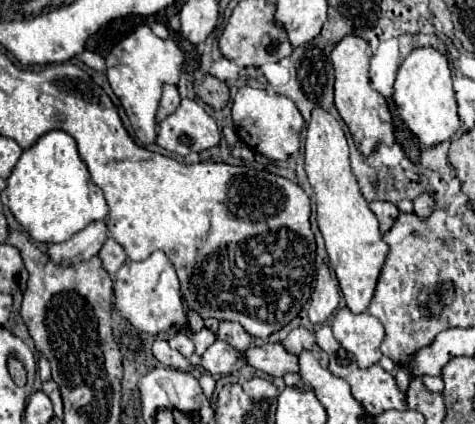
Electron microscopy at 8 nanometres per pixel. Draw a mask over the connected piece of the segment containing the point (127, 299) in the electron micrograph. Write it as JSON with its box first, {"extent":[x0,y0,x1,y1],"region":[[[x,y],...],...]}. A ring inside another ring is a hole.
{"extent":[115,250,215,356],"region":[[[163,250],[153,252],[149,258],[141,262],[125,262],[117,276],[115,276],[115,308],[121,316],[125,316],[137,330],[159,334],[165,330],[171,330],[175,324],[181,324],[181,332],[185,332],[195,342],[195,352],[201,356],[213,342],[215,332],[209,328],[203,328],[199,332],[189,330],[187,312],[181,308],[181,290],[179,290],[179,278],[175,274],[175,266],[171,266],[171,260]]]}

